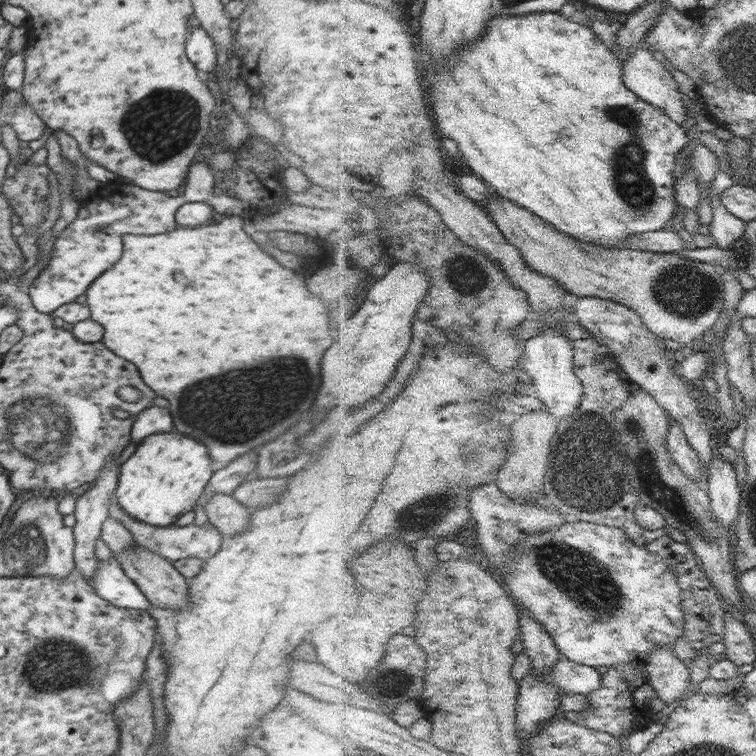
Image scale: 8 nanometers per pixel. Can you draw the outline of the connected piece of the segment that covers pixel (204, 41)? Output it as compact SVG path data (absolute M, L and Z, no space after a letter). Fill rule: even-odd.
M202 27L192 28L190 31L185 44L186 56L195 64L198 70L204 70L204 72L212 75L217 63L217 47Z

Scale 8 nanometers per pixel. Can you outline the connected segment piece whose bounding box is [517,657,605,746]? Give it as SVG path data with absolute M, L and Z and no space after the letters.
M564 657L553 668L549 675L537 675L537 672L532 670L531 673L524 678L521 683L521 691L519 696L519 711L518 711L518 734L524 740L524 744L532 745L533 738L540 734L540 731L554 721L558 710L562 708L561 698L565 694L584 694L589 695L596 690L600 690L604 684L605 670L598 667L580 664L570 658Z

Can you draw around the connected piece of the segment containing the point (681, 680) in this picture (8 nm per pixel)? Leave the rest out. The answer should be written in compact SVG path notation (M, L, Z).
M671 648L656 650L656 652L652 655L652 658L649 659L649 680L653 684L654 688L660 693L660 698L662 698L666 704L671 704L676 700L684 698L684 696L688 696L690 692L697 692L699 690L699 687L694 687L694 682L692 682L691 667L691 664L680 660L674 652L674 649Z

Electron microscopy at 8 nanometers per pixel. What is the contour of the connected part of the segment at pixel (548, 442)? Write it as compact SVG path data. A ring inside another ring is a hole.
M542 412L522 416L510 426L513 436L511 453L496 478L496 482L508 496L516 501L534 502L540 495L546 494L545 480L550 466L552 443L560 425L556 416Z

